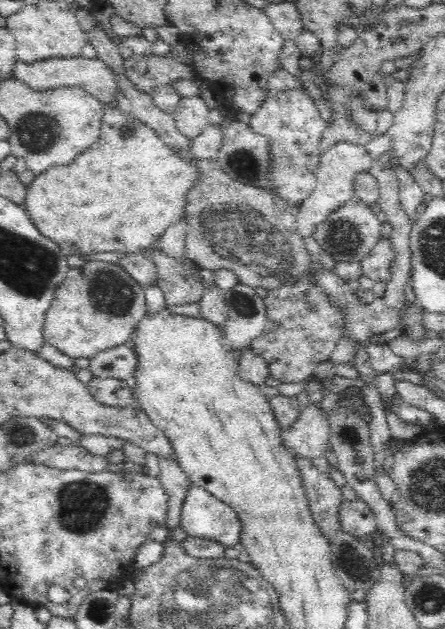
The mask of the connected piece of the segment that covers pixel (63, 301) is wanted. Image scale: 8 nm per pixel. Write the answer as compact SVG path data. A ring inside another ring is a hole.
M92 260L71 269L67 280L55 289L45 313L43 340L71 358L92 359L104 350L127 343L135 322L146 313L146 294L117 263Z

